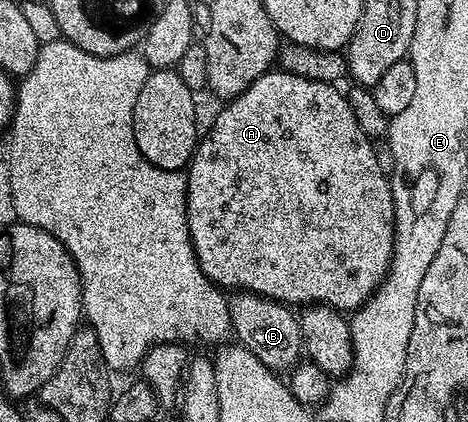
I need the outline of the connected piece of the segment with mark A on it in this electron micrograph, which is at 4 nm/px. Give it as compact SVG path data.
M272 68L267 73L262 74L257 80L253 80L253 84L249 84L249 88L245 88L245 92L241 92L236 98L230 99L226 103L227 106L215 119L211 122L211 127L206 127L205 133L200 137L196 147L195 154L191 157L189 165L186 167L187 175L187 223L189 224L189 236L191 243L195 249L195 259L199 261L201 272L205 272L205 276L210 282L222 288L227 292L246 292L249 294L260 294L266 298L272 298L275 302L284 303L292 308L306 308L312 304L321 306L332 306L334 310L340 312L354 312L371 299L375 289L381 285L383 279L387 277L387 270L391 266L391 257L393 256L393 248L395 247L395 209L393 208L393 192L391 191L391 183L388 175L385 173L385 166L379 163L379 158L375 155L372 139L367 138L365 132L361 130L357 119L353 114L350 104L347 102L347 95L343 90L339 91L338 85L329 82L318 82L317 80L304 80L302 76L293 76L285 73L284 70Z

